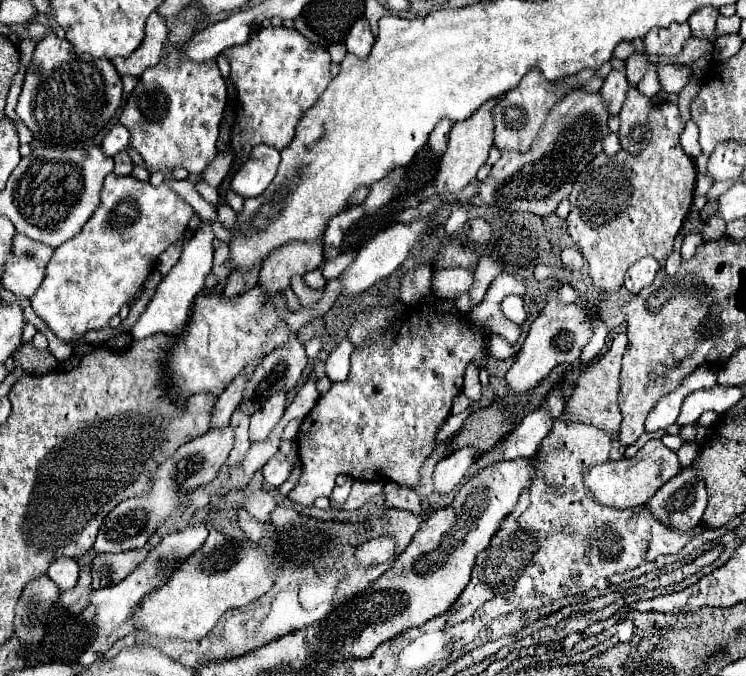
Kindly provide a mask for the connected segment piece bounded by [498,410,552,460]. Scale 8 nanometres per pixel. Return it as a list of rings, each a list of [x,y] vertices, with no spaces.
[[[536,410],[524,416],[520,426],[510,432],[500,442],[500,452],[504,460],[516,460],[516,458],[530,458],[538,452],[540,442],[550,434],[552,430],[552,418],[548,412]]]

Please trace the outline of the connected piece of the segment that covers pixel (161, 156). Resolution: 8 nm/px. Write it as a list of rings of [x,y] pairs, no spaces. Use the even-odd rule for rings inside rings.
[[[195,10],[171,27],[160,64],[146,70],[134,88],[144,92],[132,92],[122,110],[120,124],[130,130],[130,146],[142,154],[148,168],[182,166],[190,174],[202,174],[216,158],[218,124],[226,106],[226,82],[220,76],[216,60],[194,64],[182,60],[178,52],[178,48],[192,38],[196,21],[200,22],[202,16],[200,10]]]

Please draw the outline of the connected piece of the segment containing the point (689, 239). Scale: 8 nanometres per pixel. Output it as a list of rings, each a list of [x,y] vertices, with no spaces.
[[[686,234],[684,240],[682,240],[682,256],[684,258],[694,256],[698,244],[702,244],[702,236],[700,234]]]

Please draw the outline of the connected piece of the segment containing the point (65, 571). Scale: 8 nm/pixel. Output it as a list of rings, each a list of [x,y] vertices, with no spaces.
[[[58,558],[58,560],[54,560],[52,564],[50,564],[50,568],[48,568],[48,576],[56,582],[56,586],[64,592],[64,590],[70,590],[70,588],[74,588],[74,584],[76,584],[76,580],[78,580],[78,572],[80,572],[80,568],[78,568],[78,564],[76,564],[76,560],[74,558]]]

